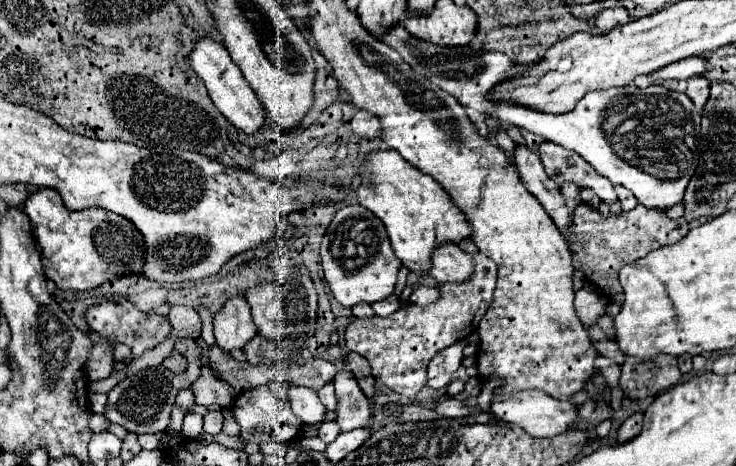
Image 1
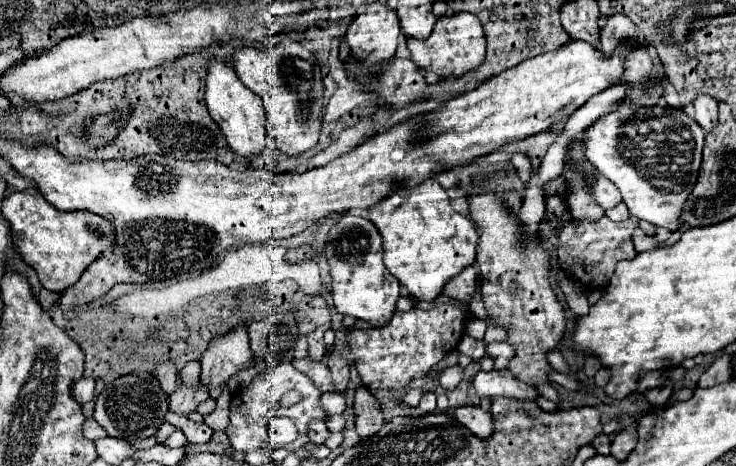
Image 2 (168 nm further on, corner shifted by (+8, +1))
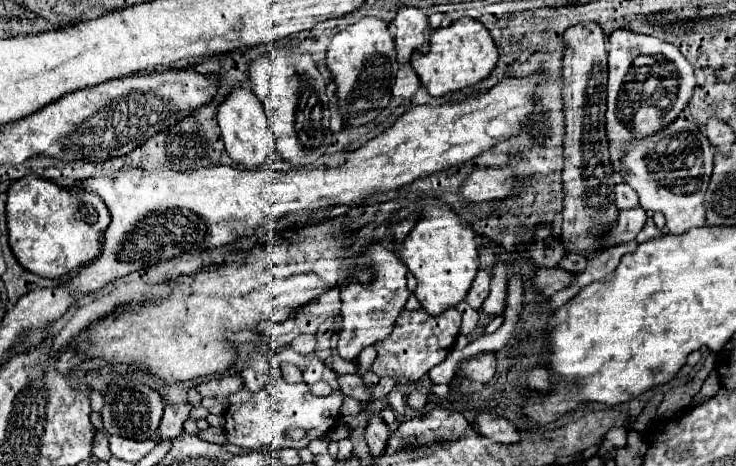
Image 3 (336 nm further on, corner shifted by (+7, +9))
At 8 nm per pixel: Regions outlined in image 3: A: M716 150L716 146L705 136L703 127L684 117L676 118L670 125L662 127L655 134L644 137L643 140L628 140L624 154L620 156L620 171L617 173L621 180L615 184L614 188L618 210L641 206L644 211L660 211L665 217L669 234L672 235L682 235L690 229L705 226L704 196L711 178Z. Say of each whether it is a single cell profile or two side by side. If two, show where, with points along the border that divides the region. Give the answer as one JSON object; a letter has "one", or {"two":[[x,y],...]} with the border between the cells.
{"A":{"two":[[620,180],[623,180],[635,192],[639,205]]}}

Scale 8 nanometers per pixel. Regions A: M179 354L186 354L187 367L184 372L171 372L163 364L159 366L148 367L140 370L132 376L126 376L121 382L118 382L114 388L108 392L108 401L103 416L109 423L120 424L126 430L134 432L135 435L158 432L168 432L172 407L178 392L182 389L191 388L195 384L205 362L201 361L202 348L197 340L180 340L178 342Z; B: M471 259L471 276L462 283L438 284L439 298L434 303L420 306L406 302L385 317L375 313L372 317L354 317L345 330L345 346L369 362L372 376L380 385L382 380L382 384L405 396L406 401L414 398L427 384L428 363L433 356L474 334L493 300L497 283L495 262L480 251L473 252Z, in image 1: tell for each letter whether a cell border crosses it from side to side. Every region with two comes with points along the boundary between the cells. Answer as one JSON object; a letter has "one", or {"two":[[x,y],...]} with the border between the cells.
{"A":"one","B":"one"}

